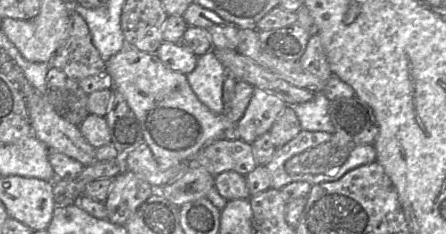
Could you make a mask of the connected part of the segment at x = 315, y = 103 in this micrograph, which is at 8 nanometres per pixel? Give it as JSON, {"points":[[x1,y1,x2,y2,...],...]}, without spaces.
{"points":[[316,92,307,102,294,105,294,111,300,122,302,130,322,131,332,134,334,126,329,115,330,100,322,92]]}

